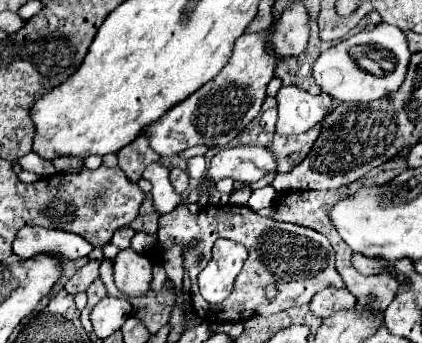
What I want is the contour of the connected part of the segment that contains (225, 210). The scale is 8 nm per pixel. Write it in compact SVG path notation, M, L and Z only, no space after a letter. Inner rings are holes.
M181 203L171 213L165 213L159 217L159 245L167 249L177 243L183 245L183 267L191 277L191 303L195 307L193 311L201 321L207 321L207 323L245 321L253 315L269 317L279 311L309 303L319 289L325 289L331 285L343 287L343 279L335 269L335 251L321 233L309 227L299 227L293 223L281 223L269 217L261 217L249 207L207 205L197 215L193 215ZM219 237L227 237L245 245L249 251L249 257L235 279L233 293L215 307L215 305L209 305L199 295L197 275L203 269L203 265L211 259L211 247ZM191 241L195 241L193 247L189 247ZM199 255L203 255L201 263L197 263ZM271 283L277 287L275 299L267 299L265 295L265 289Z

